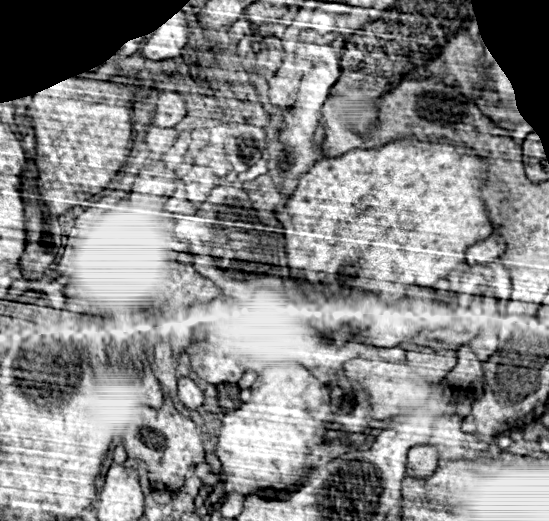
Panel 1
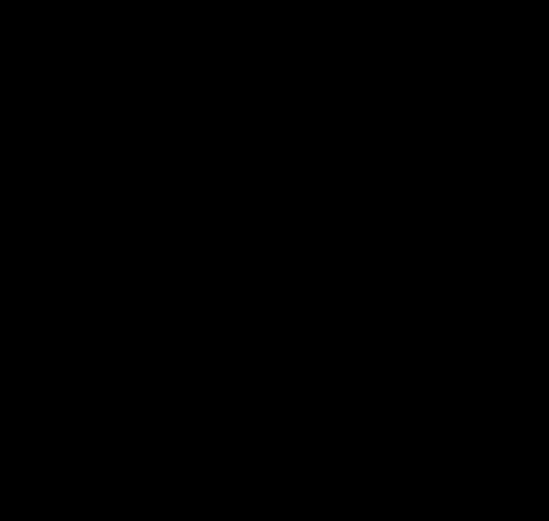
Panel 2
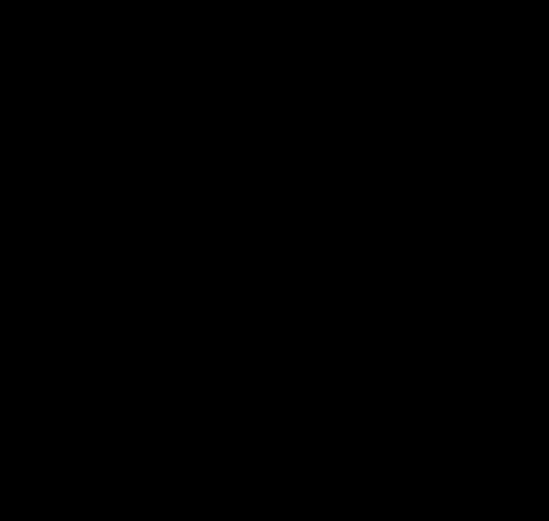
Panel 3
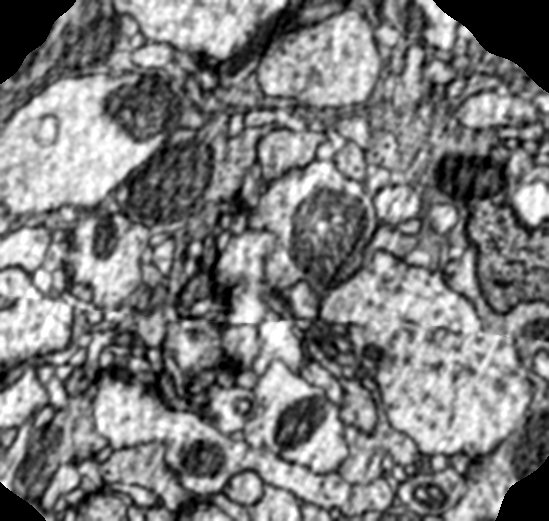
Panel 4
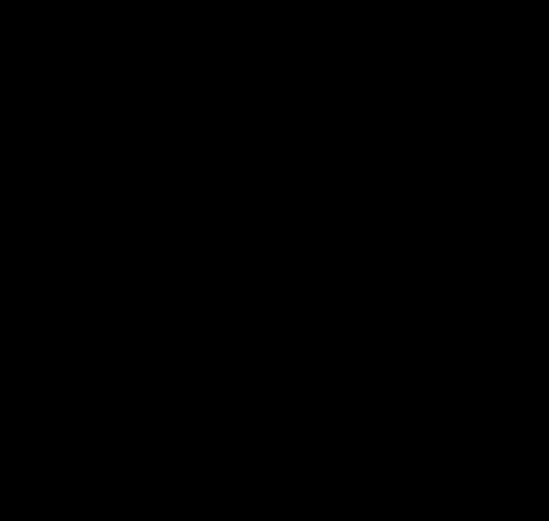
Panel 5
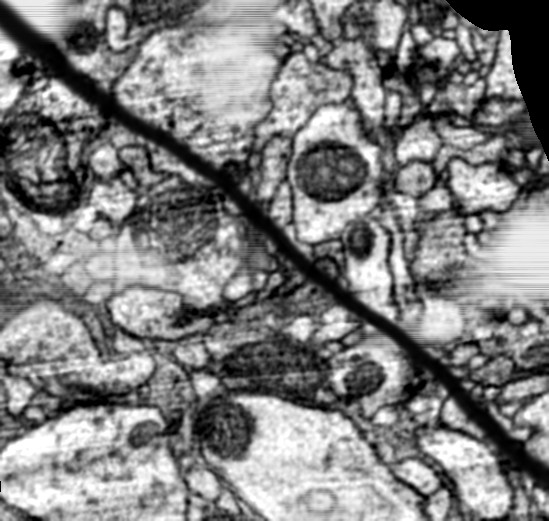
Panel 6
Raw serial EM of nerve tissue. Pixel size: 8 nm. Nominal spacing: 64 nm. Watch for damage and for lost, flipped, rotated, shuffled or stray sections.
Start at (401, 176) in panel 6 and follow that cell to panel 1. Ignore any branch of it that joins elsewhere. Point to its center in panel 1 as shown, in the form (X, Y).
(420, 461)

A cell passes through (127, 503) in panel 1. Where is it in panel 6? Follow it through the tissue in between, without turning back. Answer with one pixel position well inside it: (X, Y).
(485, 494)

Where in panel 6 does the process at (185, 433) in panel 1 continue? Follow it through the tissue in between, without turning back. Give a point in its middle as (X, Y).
(373, 373)

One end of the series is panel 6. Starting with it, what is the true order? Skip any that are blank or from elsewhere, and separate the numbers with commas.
6, 4, 1

